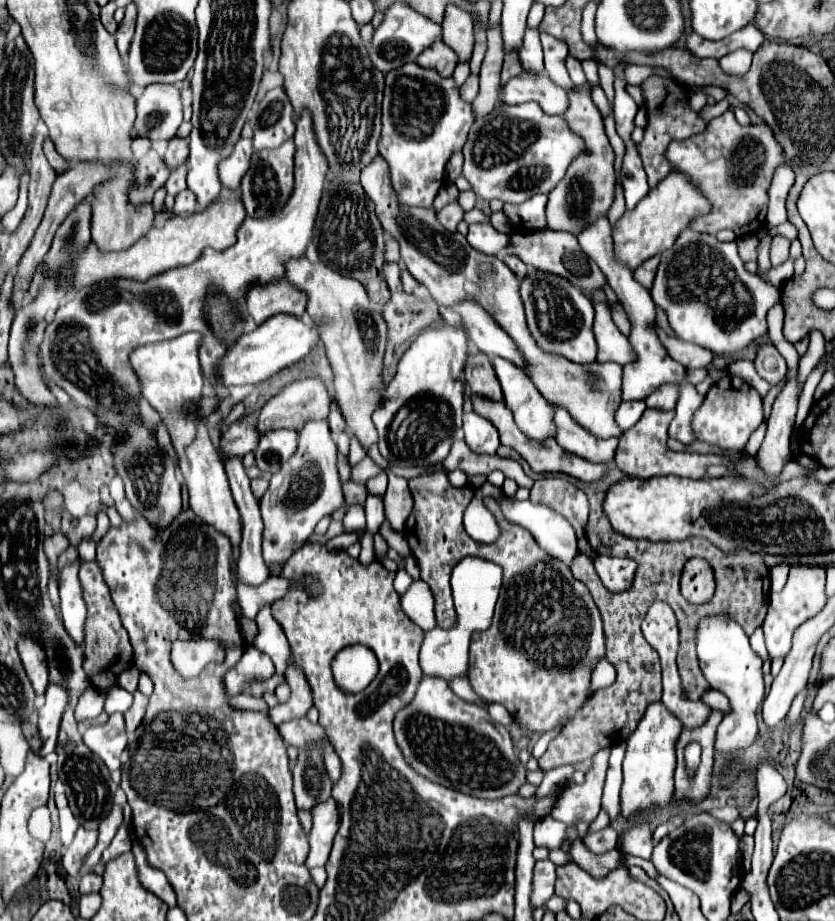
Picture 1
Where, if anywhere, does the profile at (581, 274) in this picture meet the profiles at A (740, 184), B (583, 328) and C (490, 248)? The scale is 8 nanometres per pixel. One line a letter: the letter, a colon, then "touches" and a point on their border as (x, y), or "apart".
A: apart
B: touches (557, 276)
C: touches (507, 243)

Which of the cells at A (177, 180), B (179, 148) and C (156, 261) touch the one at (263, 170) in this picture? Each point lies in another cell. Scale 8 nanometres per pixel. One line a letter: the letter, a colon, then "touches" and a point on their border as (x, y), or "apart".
A: apart
B: apart
C: touches (244, 207)

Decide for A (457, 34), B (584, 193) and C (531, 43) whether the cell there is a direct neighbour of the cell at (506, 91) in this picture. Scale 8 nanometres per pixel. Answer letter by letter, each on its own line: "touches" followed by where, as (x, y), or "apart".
A: apart
B: touches (568, 102)
C: touches (533, 73)

